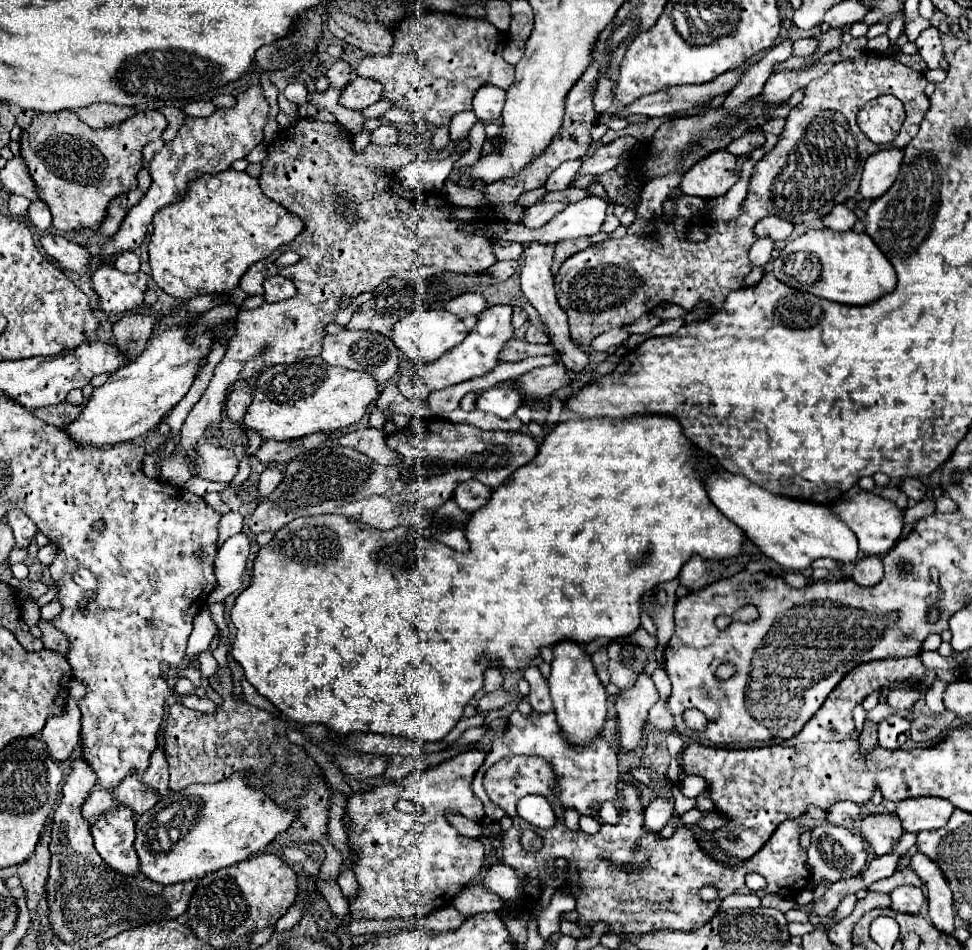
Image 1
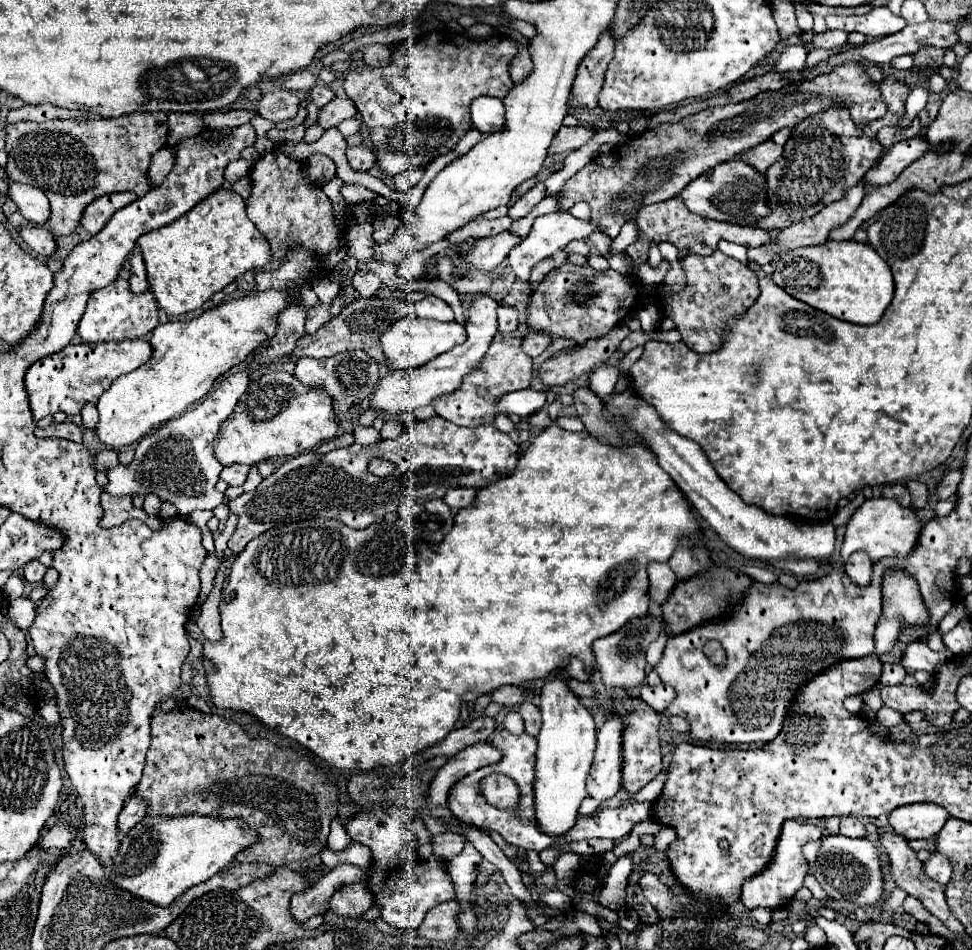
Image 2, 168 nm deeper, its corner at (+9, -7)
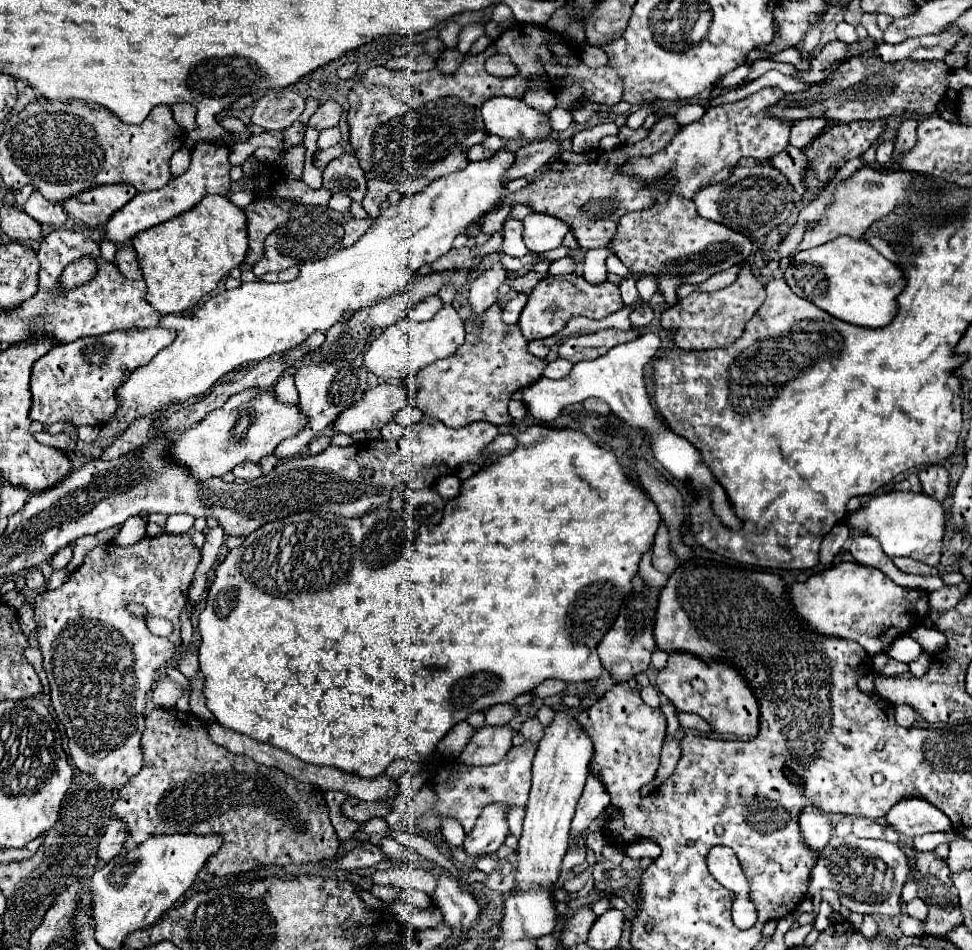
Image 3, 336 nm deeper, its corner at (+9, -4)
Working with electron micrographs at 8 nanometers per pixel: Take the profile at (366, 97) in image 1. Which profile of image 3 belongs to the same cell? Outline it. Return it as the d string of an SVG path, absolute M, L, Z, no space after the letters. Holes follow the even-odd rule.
M335 100L323 102L319 106L319 110L309 118L309 126L317 128L317 130L325 130L325 128L331 128L331 126L337 126L339 120L341 120L341 114L343 114L341 104L337 104Z

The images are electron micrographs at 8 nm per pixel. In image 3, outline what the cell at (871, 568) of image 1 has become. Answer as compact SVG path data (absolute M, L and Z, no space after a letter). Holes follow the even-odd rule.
M857 536L849 548L853 560L861 566L871 566L881 570L883 574L887 574L895 584L899 586L909 586L909 588L921 588L925 592L933 592L933 590L941 590L947 584L939 578L939 576L917 576L917 574L907 574L901 572L889 556L885 556L885 552L881 552L881 546L877 544L877 540L873 540L871 536Z

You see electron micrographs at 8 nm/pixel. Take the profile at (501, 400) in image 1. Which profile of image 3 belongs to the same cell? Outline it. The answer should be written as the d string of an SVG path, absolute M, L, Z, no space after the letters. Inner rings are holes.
M641 334L637 340L629 342L629 344L621 344L611 348L607 354L595 358L595 360L587 360L587 362L579 362L577 366L573 366L571 374L563 380L549 380L549 378L541 378L535 384L531 384L529 388L523 388L523 404L527 406L527 410L541 422L551 422L559 416L559 412L575 402L583 402L591 396L601 398L603 402L609 404L611 414L615 414L623 424L643 430L645 438L649 442L649 448L655 456L655 460L677 480L687 482L695 492L705 492L705 488L709 490L711 496L711 508L715 512L715 516L733 530L741 528L741 518L735 516L735 510L723 490L723 486L713 478L713 472L709 468L705 468L705 462L701 458L701 450L695 448L689 440L685 440L683 436L675 434L657 414L657 410L651 406L647 388L645 388L645 378L643 378L643 368L647 362L651 362L651 358L655 358L657 350L661 348L661 338L657 334Z

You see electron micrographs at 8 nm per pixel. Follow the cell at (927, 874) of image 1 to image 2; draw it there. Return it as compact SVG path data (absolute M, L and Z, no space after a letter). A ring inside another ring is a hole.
M933 853L933 857L925 863L925 873L933 881L937 881L941 885L947 885L949 879L951 879L951 873L953 873L953 865L951 865L949 857L939 855L939 853Z

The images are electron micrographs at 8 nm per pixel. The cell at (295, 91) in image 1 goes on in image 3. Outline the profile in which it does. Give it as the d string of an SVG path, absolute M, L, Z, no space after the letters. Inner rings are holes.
M289 88L267 90L255 104L251 120L265 130L289 128L305 110L305 98Z

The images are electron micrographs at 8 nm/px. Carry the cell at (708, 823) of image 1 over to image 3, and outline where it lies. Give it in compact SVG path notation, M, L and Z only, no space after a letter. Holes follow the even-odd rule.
M639 840L627 846L627 854L631 858L657 858L661 854L661 846L653 840Z

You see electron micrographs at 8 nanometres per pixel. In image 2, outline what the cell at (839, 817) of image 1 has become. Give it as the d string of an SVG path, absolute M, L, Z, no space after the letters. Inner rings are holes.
M841 817L839 833L845 837L867 837L865 823L861 823L857 817Z

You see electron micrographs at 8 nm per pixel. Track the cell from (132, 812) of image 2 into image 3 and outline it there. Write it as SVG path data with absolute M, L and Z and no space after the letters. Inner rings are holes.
M119 818L109 820L109 826L99 842L99 856L103 862L109 862L111 858L115 858L117 854L123 852L123 848L125 848L123 844L127 840L127 834L129 834L129 830L123 820L119 820Z

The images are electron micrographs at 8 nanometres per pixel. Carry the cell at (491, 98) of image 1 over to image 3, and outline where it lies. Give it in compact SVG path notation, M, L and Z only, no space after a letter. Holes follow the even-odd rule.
M491 98L481 106L487 132L505 140L531 140L549 136L545 114L533 110L519 98Z

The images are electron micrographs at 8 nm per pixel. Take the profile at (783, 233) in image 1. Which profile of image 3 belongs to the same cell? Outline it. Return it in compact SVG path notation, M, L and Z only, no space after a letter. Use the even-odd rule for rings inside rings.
M673 194L667 200L655 202L647 210L621 216L617 234L613 236L613 250L617 258L631 270L629 276L655 274L667 304L675 304L675 288L679 284L701 284L709 276L747 260L751 248L751 238L733 232L723 224L697 216L693 200Z

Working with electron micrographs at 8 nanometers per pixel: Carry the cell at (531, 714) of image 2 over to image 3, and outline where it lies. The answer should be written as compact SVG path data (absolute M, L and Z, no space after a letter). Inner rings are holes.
M537 716L533 718L527 718L521 726L521 734L525 736L525 740L531 740L531 742L539 742L541 736L543 736L543 724L539 722Z

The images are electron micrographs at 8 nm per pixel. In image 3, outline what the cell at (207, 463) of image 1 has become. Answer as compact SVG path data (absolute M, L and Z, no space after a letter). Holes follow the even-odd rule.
M245 462L245 464L239 464L237 468L233 468L233 474L235 474L235 478L255 480L257 476L261 476L261 468L259 468L259 464L249 464L249 462Z

